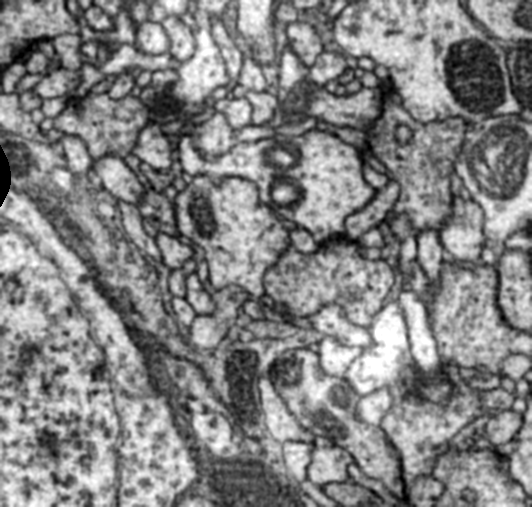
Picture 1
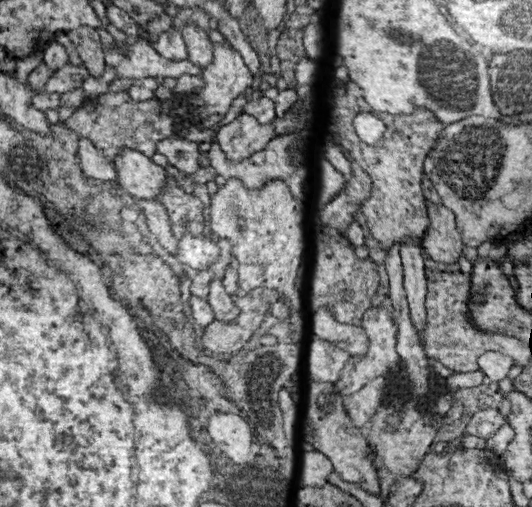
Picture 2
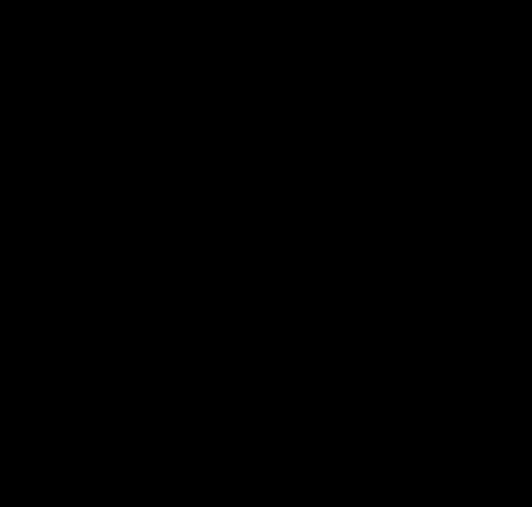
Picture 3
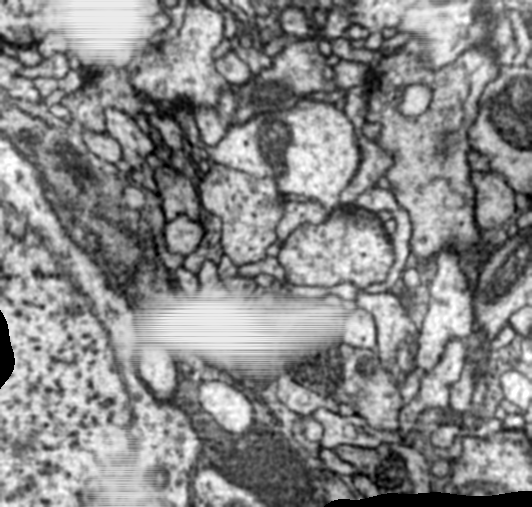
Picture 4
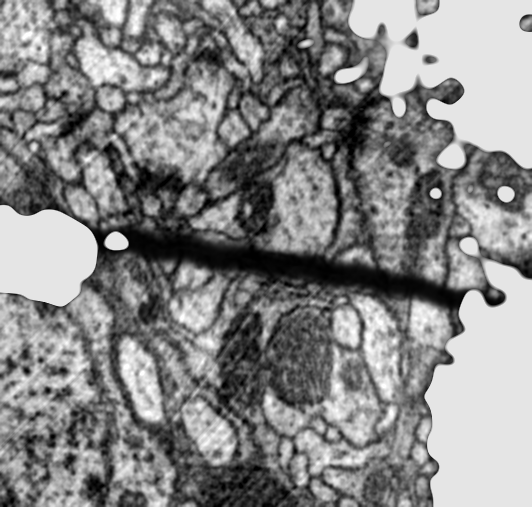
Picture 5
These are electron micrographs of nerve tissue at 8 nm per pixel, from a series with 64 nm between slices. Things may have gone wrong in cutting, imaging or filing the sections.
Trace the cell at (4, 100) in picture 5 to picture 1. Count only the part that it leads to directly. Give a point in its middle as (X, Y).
(59, 84)

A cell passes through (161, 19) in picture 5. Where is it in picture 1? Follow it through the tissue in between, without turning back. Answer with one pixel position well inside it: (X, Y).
(183, 44)

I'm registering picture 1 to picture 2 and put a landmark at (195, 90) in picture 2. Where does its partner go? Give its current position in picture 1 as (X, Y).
(169, 83)

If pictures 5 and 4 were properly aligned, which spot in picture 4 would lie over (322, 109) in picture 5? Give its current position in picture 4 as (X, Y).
(332, 66)

